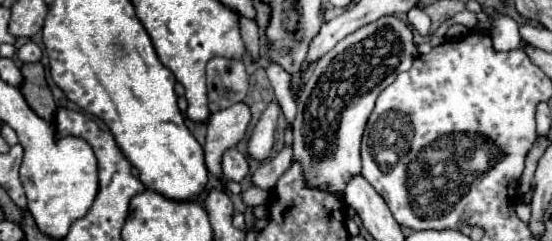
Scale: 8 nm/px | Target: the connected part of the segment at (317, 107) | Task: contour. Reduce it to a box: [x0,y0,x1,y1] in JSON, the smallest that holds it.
[292,16,418,198]

